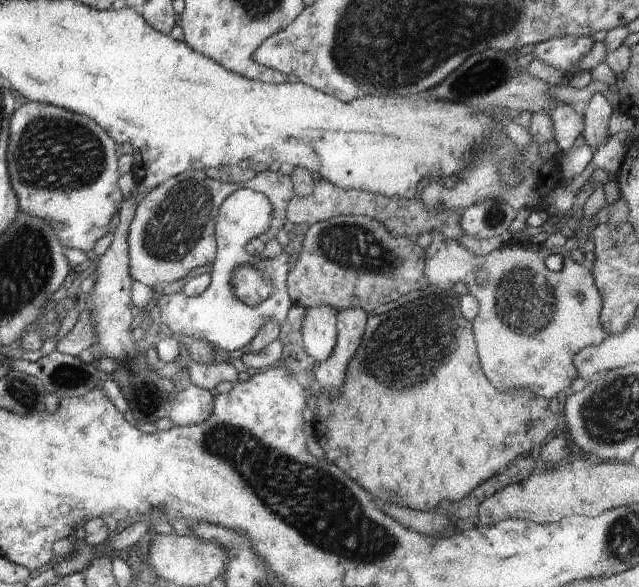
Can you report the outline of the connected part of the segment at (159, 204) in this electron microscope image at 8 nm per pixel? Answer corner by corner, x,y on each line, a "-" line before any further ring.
201,170
186,171
165,184
142,193
128,232
128,258
133,281
152,288
184,279
191,270
213,265
217,253
215,226
221,204
240,188
263,194
273,208
272,224
263,234
252,238
246,245
251,256
261,255
269,240
284,228
287,208
295,195
291,176
278,172
260,172
245,183
223,183

